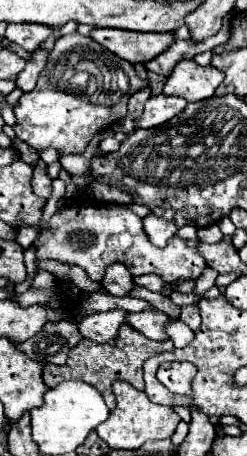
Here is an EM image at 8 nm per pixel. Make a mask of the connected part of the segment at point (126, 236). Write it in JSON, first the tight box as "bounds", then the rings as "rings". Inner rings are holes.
{"bounds":[34,202,206,284],"rings":[[[70,202],[64,212],[56,212],[50,218],[48,226],[34,240],[34,244],[38,260],[54,258],[64,264],[76,264],[88,274],[90,280],[96,282],[102,282],[104,270],[114,262],[122,262],[124,266],[128,266],[134,278],[144,274],[158,274],[168,284],[180,278],[196,280],[206,268],[204,258],[196,252],[196,246],[192,242],[184,242],[174,236],[164,248],[156,248],[144,234],[140,216],[124,208],[110,210],[96,202]]]}

